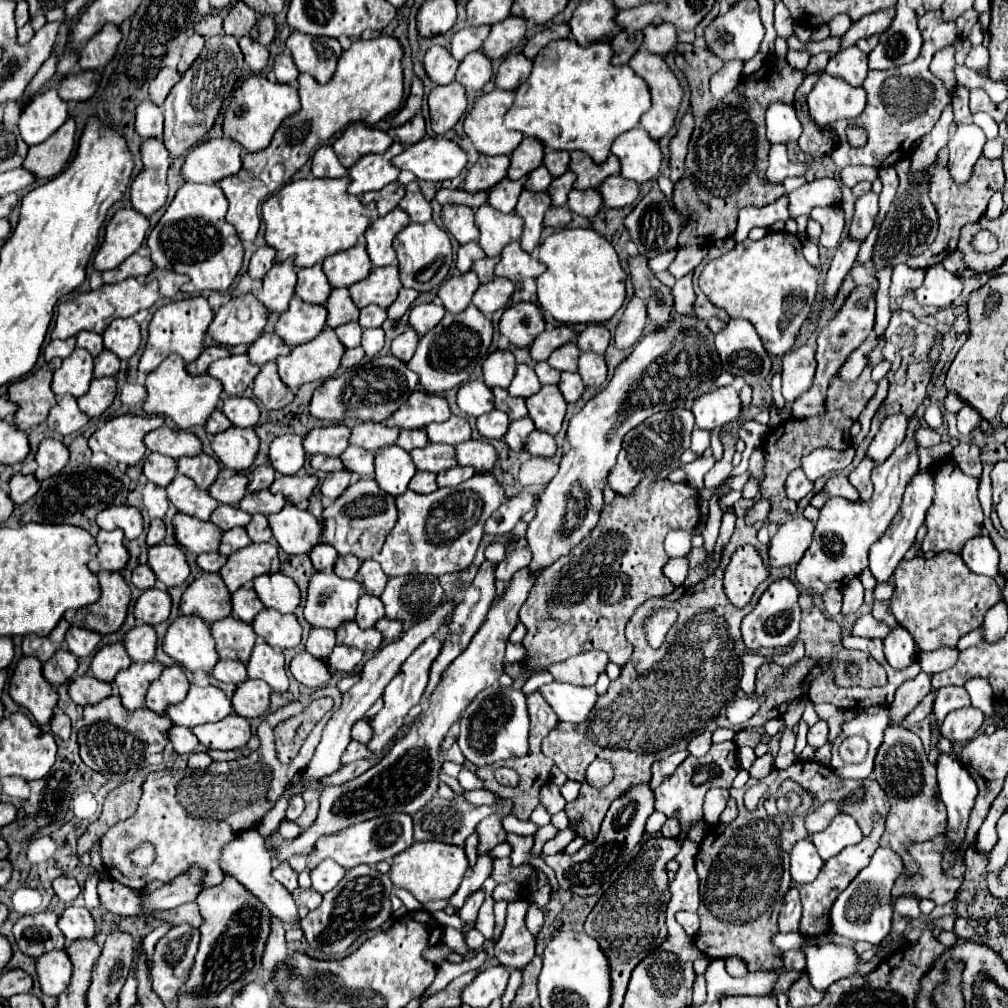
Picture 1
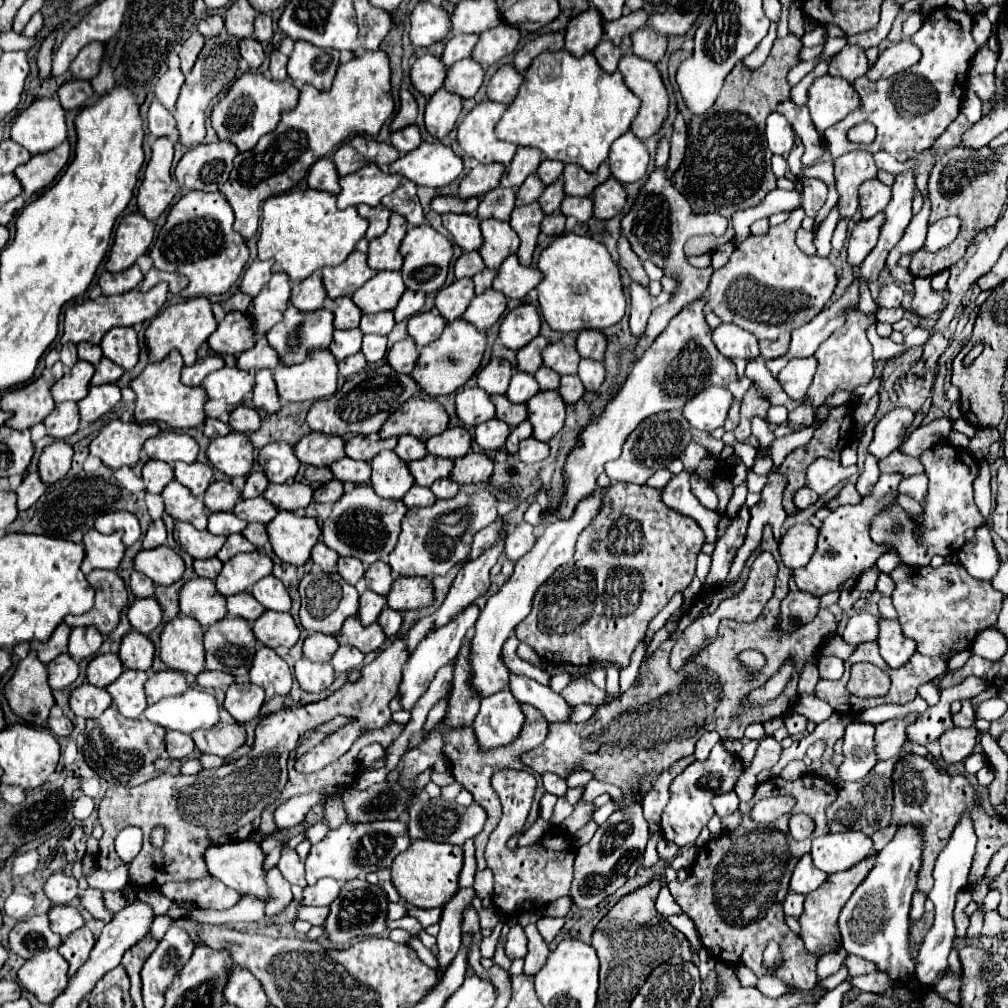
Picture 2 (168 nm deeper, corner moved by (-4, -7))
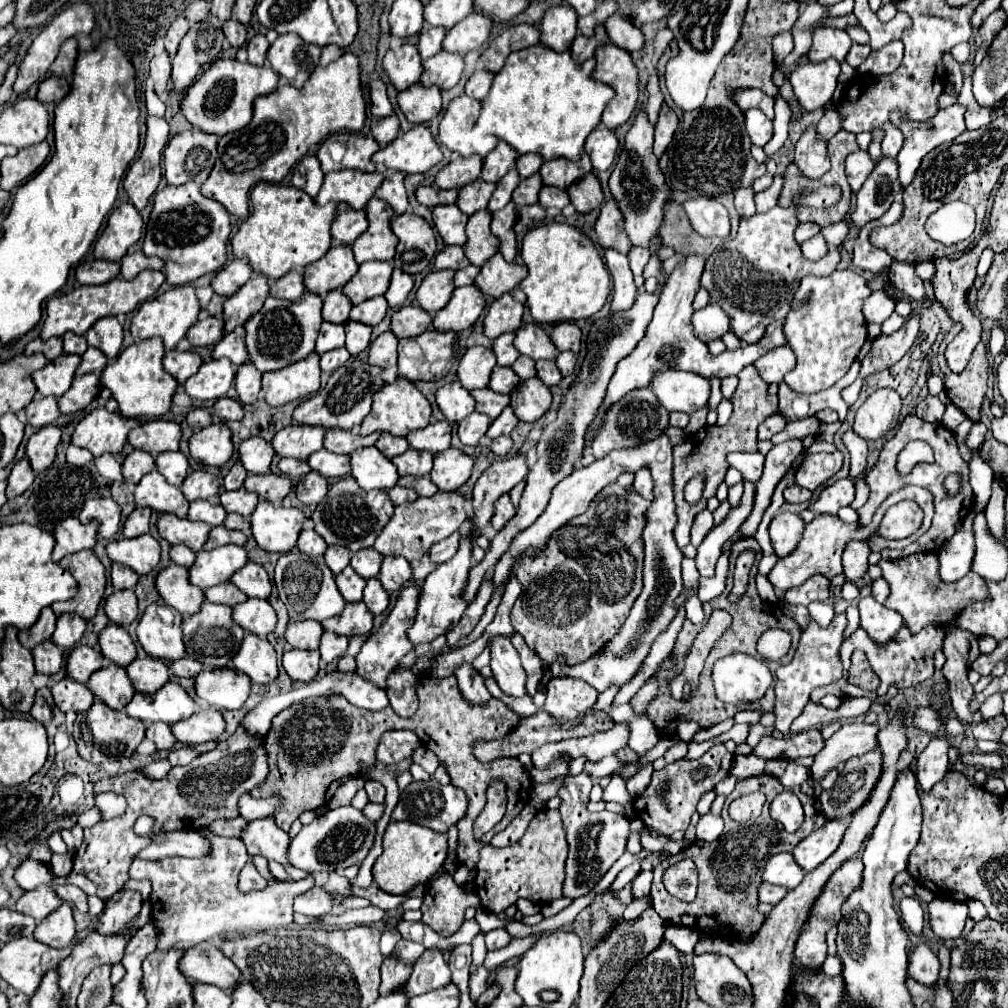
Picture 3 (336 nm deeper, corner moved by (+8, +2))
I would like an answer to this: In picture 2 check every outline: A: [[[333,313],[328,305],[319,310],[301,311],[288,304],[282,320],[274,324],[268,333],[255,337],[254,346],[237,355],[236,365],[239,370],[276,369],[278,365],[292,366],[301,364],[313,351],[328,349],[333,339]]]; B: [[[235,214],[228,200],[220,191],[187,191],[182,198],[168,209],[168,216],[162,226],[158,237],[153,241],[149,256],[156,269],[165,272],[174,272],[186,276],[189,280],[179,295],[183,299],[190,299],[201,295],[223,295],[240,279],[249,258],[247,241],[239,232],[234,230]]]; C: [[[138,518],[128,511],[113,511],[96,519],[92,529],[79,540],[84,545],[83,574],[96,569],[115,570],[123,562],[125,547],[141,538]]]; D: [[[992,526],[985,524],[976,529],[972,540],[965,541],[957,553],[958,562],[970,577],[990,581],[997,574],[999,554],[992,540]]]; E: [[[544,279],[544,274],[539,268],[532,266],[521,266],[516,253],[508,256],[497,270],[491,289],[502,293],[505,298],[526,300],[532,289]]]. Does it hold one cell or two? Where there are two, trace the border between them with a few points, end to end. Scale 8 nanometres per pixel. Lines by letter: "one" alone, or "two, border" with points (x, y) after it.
A: two, border (265, 335), (264, 337), (267, 342), (277, 354), (279, 364)
B: one
C: two, border (93, 528), (106, 534), (120, 531), (122, 533), (121, 542), (124, 547)
D: one
E: one

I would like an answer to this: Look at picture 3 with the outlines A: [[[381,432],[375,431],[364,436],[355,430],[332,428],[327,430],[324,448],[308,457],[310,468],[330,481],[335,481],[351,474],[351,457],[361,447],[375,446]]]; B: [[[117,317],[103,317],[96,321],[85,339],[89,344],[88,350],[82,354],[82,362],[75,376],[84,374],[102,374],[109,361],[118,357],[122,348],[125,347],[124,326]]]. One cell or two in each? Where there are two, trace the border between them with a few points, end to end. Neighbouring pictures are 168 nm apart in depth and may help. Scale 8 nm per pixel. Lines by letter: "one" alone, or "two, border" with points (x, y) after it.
A: two, border (324, 448), (332, 452), (347, 453), (349, 455)
B: two, border (89, 346), (95, 346), (109, 360)

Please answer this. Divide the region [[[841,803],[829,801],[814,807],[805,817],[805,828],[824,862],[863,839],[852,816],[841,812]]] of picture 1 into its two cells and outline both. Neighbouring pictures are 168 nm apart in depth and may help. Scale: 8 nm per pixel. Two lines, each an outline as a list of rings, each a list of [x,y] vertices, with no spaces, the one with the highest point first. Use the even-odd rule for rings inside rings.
[[[829,801],[823,803],[822,806],[814,807],[805,817],[805,828],[809,835],[814,835],[814,833],[826,829],[834,816],[841,813],[841,806],[841,803]]]
[[[840,813],[834,816],[826,829],[811,835],[818,854],[824,862],[834,858],[846,847],[854,846],[863,839],[863,833],[852,816]]]

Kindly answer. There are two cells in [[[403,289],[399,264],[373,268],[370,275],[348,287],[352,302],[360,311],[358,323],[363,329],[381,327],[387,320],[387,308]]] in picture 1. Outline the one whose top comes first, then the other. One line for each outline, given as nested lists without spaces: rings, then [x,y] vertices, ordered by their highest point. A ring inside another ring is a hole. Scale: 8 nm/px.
[[[396,261],[386,267],[374,267],[366,279],[348,287],[352,302],[359,309],[374,304],[384,310],[396,300],[400,289],[403,285]]]
[[[370,304],[359,311],[358,323],[363,329],[381,327],[387,320],[387,310],[378,307],[378,305]]]

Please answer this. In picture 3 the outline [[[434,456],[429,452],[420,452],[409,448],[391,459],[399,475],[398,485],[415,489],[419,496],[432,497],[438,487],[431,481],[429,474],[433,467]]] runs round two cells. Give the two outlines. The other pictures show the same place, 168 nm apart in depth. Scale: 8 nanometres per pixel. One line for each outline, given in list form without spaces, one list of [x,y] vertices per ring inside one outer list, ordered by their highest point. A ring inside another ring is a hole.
[[[409,448],[402,455],[393,457],[391,461],[397,468],[399,477],[405,477],[405,475],[429,475],[433,467],[433,459],[432,453]]]
[[[405,475],[398,478],[398,485],[415,489],[419,496],[432,497],[438,490],[438,487],[431,481],[429,475]]]

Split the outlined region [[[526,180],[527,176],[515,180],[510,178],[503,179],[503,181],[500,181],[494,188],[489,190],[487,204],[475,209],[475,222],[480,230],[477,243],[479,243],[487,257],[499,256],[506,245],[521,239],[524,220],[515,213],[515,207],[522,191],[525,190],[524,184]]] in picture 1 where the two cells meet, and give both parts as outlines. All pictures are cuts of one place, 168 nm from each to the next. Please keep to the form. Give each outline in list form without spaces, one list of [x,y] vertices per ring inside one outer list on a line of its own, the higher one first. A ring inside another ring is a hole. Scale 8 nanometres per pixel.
[[[527,176],[520,179],[503,179],[494,188],[489,190],[487,204],[491,205],[497,211],[502,213],[515,212],[518,199],[525,190],[524,184],[526,183]]]
[[[489,204],[475,209],[475,222],[480,230],[477,243],[487,257],[499,256],[506,245],[519,241],[524,227],[517,213],[502,213]]]

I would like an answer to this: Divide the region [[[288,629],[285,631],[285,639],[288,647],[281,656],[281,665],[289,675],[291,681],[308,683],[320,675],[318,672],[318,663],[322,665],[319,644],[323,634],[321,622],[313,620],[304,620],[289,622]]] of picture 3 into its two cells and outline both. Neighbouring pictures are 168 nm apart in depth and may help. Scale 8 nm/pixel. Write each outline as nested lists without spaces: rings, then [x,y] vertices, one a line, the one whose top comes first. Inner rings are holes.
[[[304,620],[289,622],[285,631],[288,647],[300,650],[319,650],[323,634],[321,622]]]
[[[286,647],[281,658],[281,665],[293,682],[308,683],[321,673],[318,672],[318,663],[322,665],[319,650]]]

